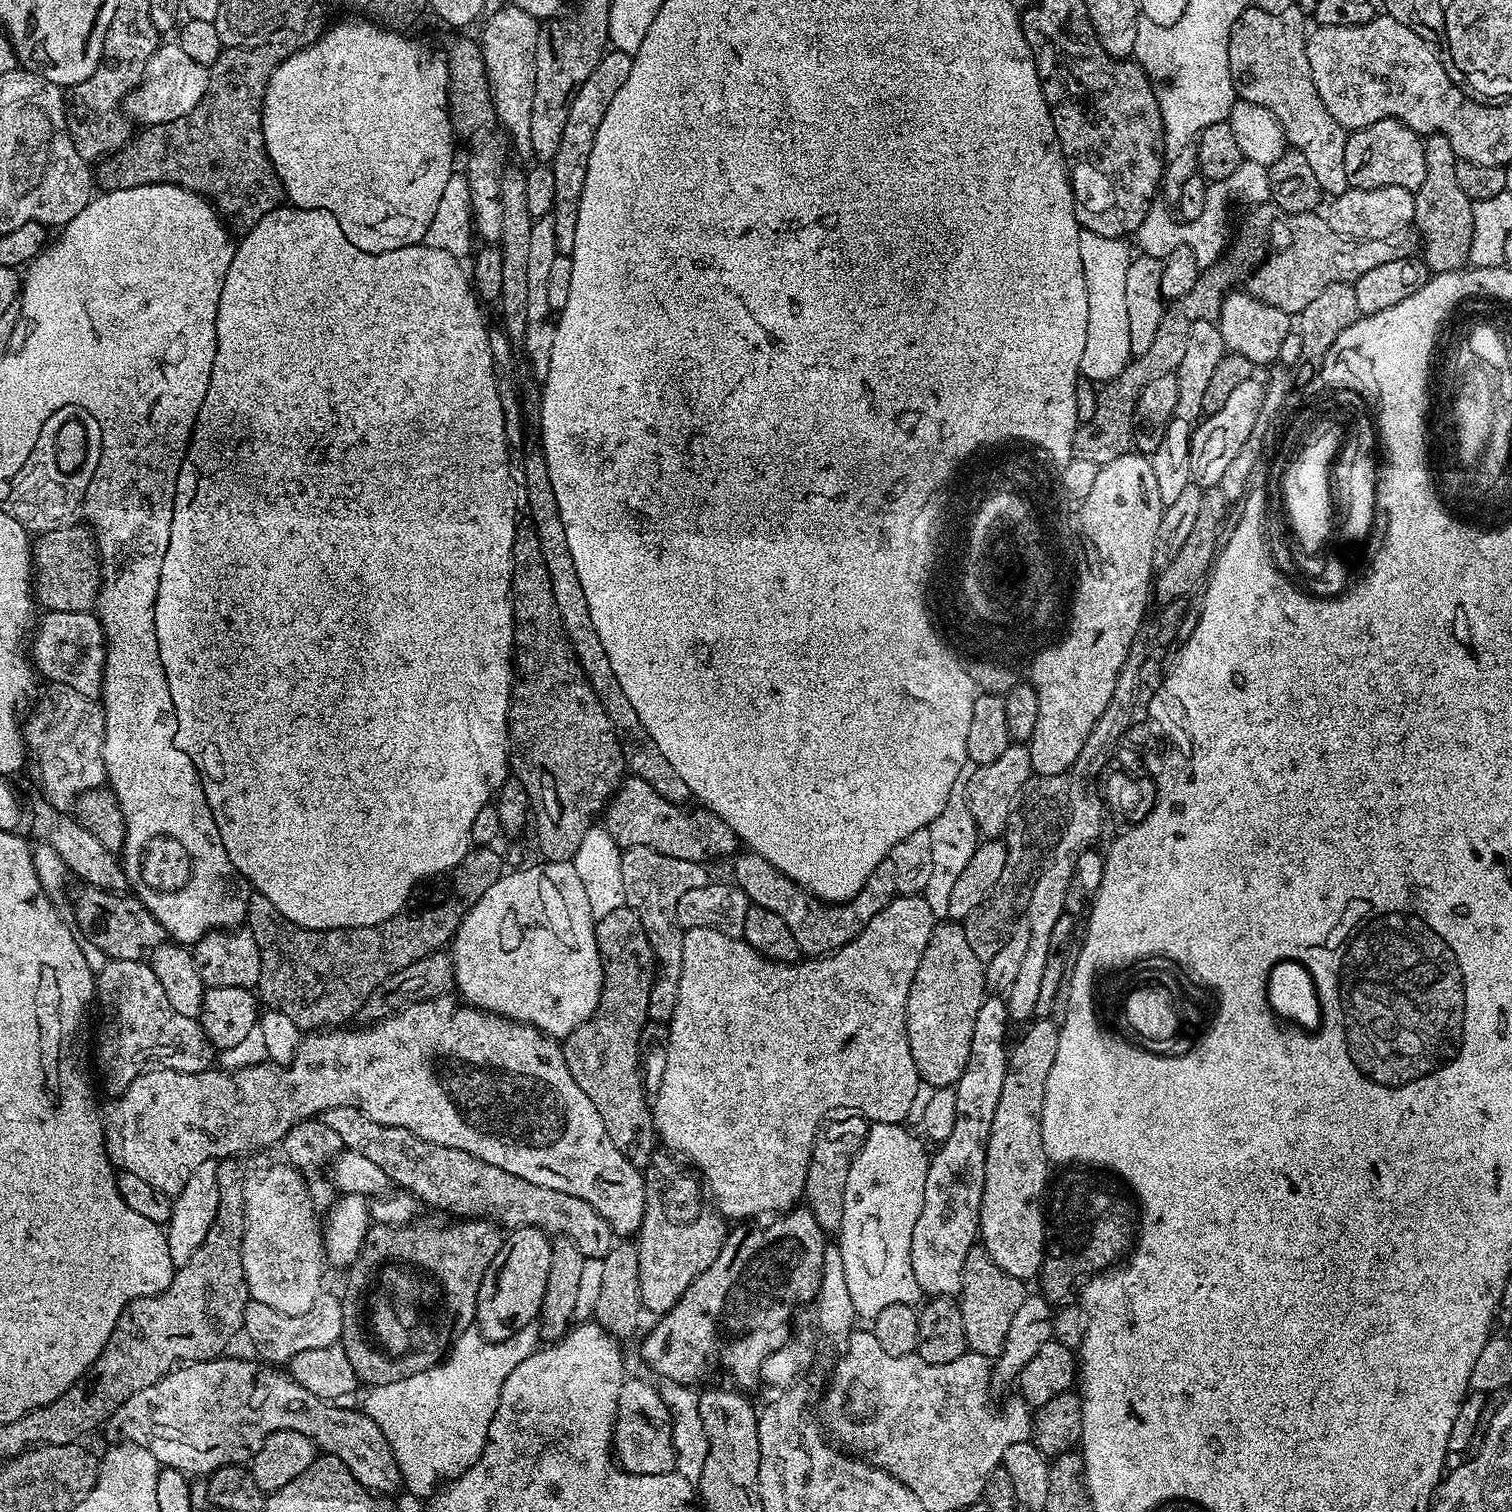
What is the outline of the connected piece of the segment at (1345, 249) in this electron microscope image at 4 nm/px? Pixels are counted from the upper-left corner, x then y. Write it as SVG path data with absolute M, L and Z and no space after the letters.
M1271 202L1257 203L1251 210L1252 217L1236 244L1236 260L1229 262L1229 269L1221 266L1203 269L1194 286L1190 286L1188 293L1178 301L1185 321L1215 321L1220 315L1225 296L1233 287L1232 272L1236 276L1242 275L1247 264L1252 264L1252 269L1244 276L1243 291L1278 310L1298 314L1310 306L1310 302L1314 302L1314 298L1318 298L1326 286L1334 282L1352 284L1366 271L1403 261L1411 257L1408 255L1412 248L1416 250L1421 247L1419 235L1408 230L1388 240L1347 240L1345 236L1334 234L1327 219L1316 212L1290 214Z

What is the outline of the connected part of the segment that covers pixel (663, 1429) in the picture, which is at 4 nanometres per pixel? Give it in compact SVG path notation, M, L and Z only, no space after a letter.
M632 1378L625 1379L619 1390L616 1424L613 1428L613 1453L616 1461L628 1473L639 1476L673 1472L676 1469L676 1448L673 1442L672 1412L663 1399L660 1400L660 1412L656 1412L656 1408L648 1412L640 1400L644 1400L644 1396L636 1396Z

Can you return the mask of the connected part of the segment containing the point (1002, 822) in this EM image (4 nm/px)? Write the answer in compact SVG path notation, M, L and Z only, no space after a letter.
M1020 742L1009 743L1008 749L998 758L994 758L994 762L973 767L971 772L967 777L969 780L966 795L979 835L984 838L1003 837L1004 828L1006 832L1014 816L1012 799L1024 792L1026 782L1034 775L1028 749Z

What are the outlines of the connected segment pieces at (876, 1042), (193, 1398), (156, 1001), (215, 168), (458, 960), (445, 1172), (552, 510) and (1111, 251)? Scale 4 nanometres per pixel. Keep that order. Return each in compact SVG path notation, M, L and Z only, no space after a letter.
M897 895L890 906L886 906L886 910L870 918L870 926L866 926L866 930L862 930L858 938L854 938L831 956L804 958L795 964L778 964L775 960L767 960L743 938L727 936L718 930L690 928L685 931L682 954L678 958L678 1002L674 1006L672 1019L666 1025L668 1057L664 1060L664 1073L660 1076L656 1100L654 1096L650 1104L652 1125L656 1128L659 1143L665 1149L676 1154L688 1152L689 1158L700 1167L699 1175L721 1216L729 1221L736 1220L732 1222L744 1222L740 1220L747 1216L760 1216L763 1212L780 1214L791 1209L803 1197L816 1129L825 1117L832 1114L827 1112L844 1108L840 1110L851 1110L867 1118L872 1124L904 1124L907 1121L907 1116L916 1104L916 1095L922 1089L922 1081L920 1071L914 1066L914 1054L910 1054L910 1042L906 1034L906 998L910 994L910 982L914 982L914 970L918 970L918 962L922 962L922 950L926 950L926 942L930 942L933 927L934 917L923 895Z
M219 1356L214 1360L201 1360L191 1361L190 1363L181 1365L171 1372L168 1372L164 1378L159 1382L151 1384L144 1390L140 1390L137 1394L131 1395L118 1408L114 1415L108 1419L107 1424L104 1426L104 1431L112 1437L113 1441L123 1440L125 1443L134 1444L142 1447L143 1449L150 1450L154 1454L154 1458L161 1467L178 1469L179 1472L188 1476L194 1476L194 1474L203 1474L208 1476L215 1470L224 1466L230 1465L245 1465L249 1463L251 1459L257 1455L264 1448L265 1442L269 1437L273 1436L275 1432L301 1432L304 1436L309 1436L315 1443L317 1449L321 1453L337 1456L347 1468L354 1474L354 1478L358 1478L358 1482L362 1482L362 1486L367 1488L369 1492L373 1494L388 1494L384 1492L392 1492L397 1487L401 1487L402 1481L400 1478L400 1467L398 1462L394 1458L394 1454L390 1450L390 1442L386 1442L386 1434L382 1434L382 1430L378 1430L378 1422L374 1422L374 1418L370 1418L362 1410L356 1412L352 1408L340 1408L344 1406L337 1406L335 1403L327 1400L319 1400L314 1394L310 1394L310 1390L306 1390L302 1386L298 1386L298 1382L294 1382L291 1375L282 1373L283 1371L277 1370L272 1366L265 1366L257 1361L250 1362L248 1360L242 1360L240 1358L226 1358L227 1356Z
M109 960L105 962L100 972L95 973L96 978L96 995L95 999L100 1000L100 1012L104 1015L104 1033L100 1036L100 1060L108 1067L108 1076L112 1080L120 1080L125 1076L125 1081L131 1082L134 1078L138 1078L142 1070L151 1069L153 1066L158 1068L169 1068L170 1070L178 1070L179 1072L206 1072L213 1067L214 1064L214 1045L209 1040L204 1029L200 1027L196 1020L186 1018L186 1014L178 1014L178 1010L174 1010L174 1006L170 1006L170 1002L166 999L166 990L162 990L162 982L158 982L158 978L154 975L154 970L144 960Z
M281 30L270 42L251 48L224 48L210 65L208 89L202 102L190 114L174 118L174 122L139 129L141 138L148 140L144 148L148 155L145 168L140 165L139 154L128 150L114 150L99 161L98 167L104 171L103 191L136 188L141 183L179 184L204 197L233 229L251 228L282 200L280 177L264 147L264 125L260 122L264 91L276 67L300 47L301 41L296 41L292 30Z
M567 860L539 863L533 868L520 868L517 872L501 875L500 880L494 882L478 902L471 904L460 919L456 935L450 941L456 965L454 988L473 1008L521 1020L547 1036L563 1038L594 1014L604 971L596 945L596 925L590 914L590 902L586 902L586 890L582 890L575 863Z
M332 1107L325 1112L325 1117L330 1119L333 1131L342 1138L347 1151L361 1154L362 1157L369 1158L370 1162L377 1163L391 1183L411 1192L423 1203L426 1201L434 1206L453 1210L456 1213L454 1215L460 1218L492 1218L492 1200L488 1200L488 1192L492 1192L492 1188L488 1188L488 1180L500 1180L500 1176L510 1175L506 1170L502 1170L501 1167L490 1166L466 1151L432 1145L405 1128L386 1127L384 1124L374 1122L356 1107Z
M532 442L524 448L524 484L522 480L522 496L528 499L528 508L532 511L530 523L538 534L538 542L542 542L542 558L546 558L546 570L550 570L550 586L554 586L554 602L558 602L558 614L564 623L568 641L572 643L574 654L596 691L596 697L602 702L610 722L614 726L614 734L622 746L624 763L635 775L640 776L662 798L671 804L687 805L693 794L678 778L678 770L666 762L666 754L658 750L658 742L650 738L646 726L642 726L642 718L638 718L638 710L630 704L630 698L622 691L618 677L610 666L610 658L606 658L606 649L598 639L598 630L594 630L594 622L590 622L590 606L586 606L586 593L582 590L582 582L578 582L578 570L574 570L574 558L570 558L570 546L566 546L566 526L562 526L562 518L558 514L558 498L554 498L554 490L550 486L550 474L546 470L544 449L539 443Z
M1081 231L1078 238L1078 254L1082 254L1082 274L1086 278L1088 295L1088 321L1086 322L1086 350L1082 350L1080 375L1093 382L1107 382L1122 374L1122 370L1133 359L1130 346L1130 317L1126 312L1125 281L1126 270L1134 257L1133 249L1128 249L1129 241L1124 238L1106 238L1102 234Z

